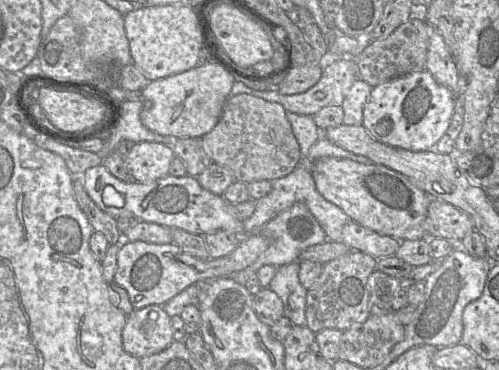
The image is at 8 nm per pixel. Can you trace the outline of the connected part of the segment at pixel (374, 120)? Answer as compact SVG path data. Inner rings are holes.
M427 69L394 78L372 88L363 108L362 125L375 140L410 151L434 149L446 133L455 105L453 92L438 84Z

